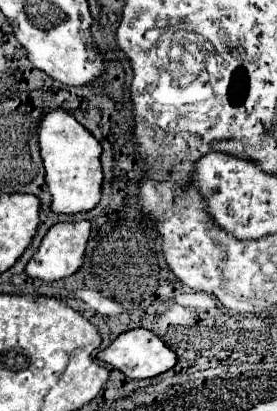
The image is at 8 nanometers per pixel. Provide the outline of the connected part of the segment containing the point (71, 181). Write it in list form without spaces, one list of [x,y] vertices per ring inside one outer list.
[[[60,107],[46,109],[42,123],[38,123],[38,145],[42,163],[46,169],[46,185],[52,195],[50,209],[54,213],[78,213],[88,211],[100,201],[102,167],[100,167],[100,143],[74,119],[74,115]]]

